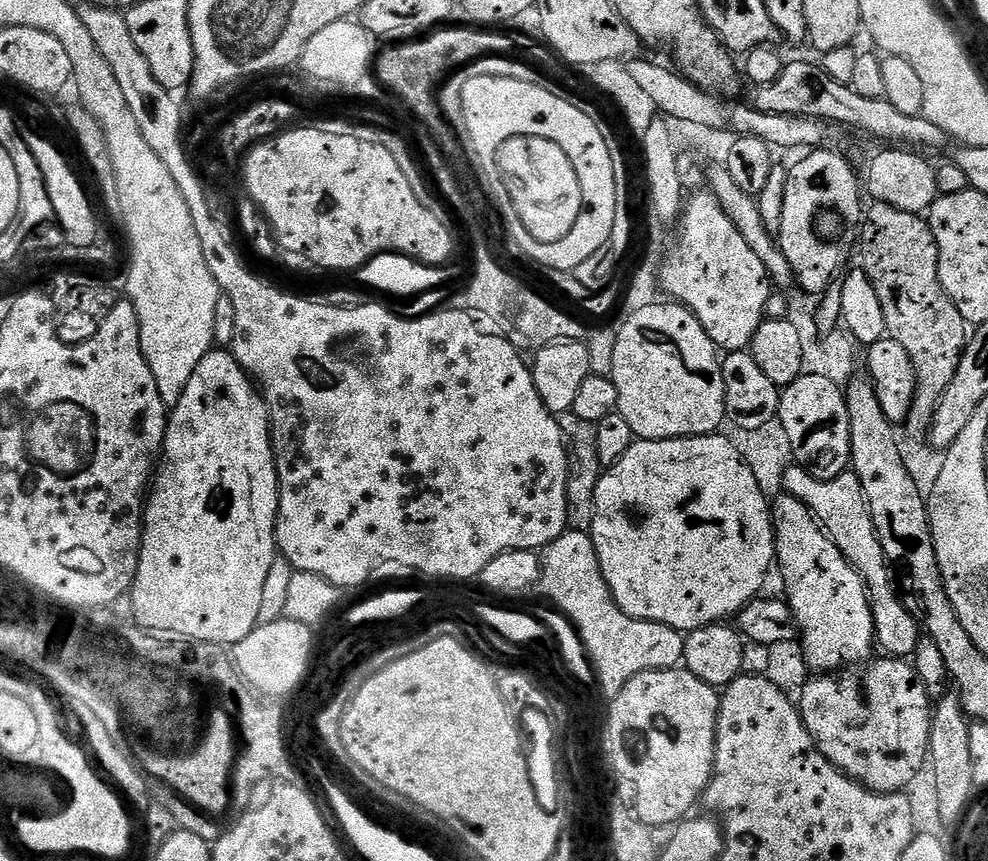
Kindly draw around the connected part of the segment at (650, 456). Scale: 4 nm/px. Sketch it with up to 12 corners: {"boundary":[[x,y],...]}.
{"boundary":[[719,434],[637,440],[590,535],[618,606],[681,634],[776,563]]}

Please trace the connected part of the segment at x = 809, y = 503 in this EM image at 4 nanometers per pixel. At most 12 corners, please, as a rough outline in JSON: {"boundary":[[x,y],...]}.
{"boundary":[[791,466],[798,498],[868,588],[879,651],[912,658],[922,624],[849,470],[833,480]]}

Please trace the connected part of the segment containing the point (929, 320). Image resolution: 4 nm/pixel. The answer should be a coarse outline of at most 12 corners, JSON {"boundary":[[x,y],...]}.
{"boundary":[[873,203],[858,256],[914,362],[920,434],[970,339],[923,215]]}

